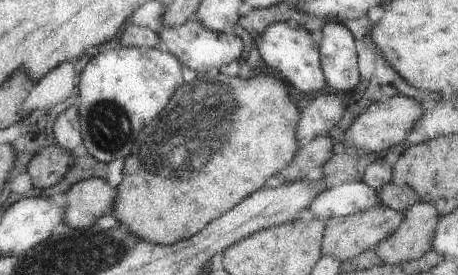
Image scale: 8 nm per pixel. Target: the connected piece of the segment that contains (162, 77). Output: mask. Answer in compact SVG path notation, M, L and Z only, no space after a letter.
M115 46L87 62L77 78L77 105L67 107L51 125L54 144L71 153L79 144L99 162L125 158L137 133L159 116L171 94L183 83L183 66L159 48Z

